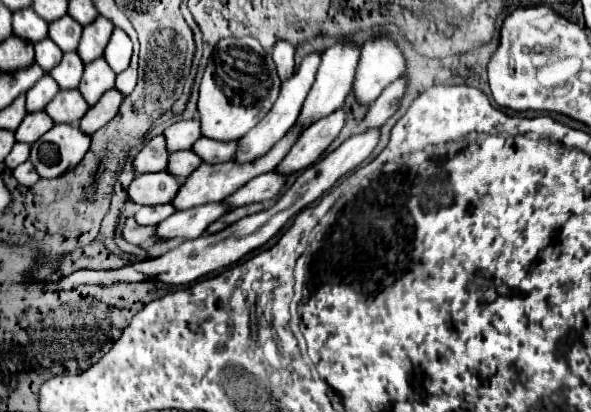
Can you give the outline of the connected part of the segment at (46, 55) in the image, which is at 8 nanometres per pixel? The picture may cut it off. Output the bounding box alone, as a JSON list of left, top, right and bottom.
[34,38,62,72]

